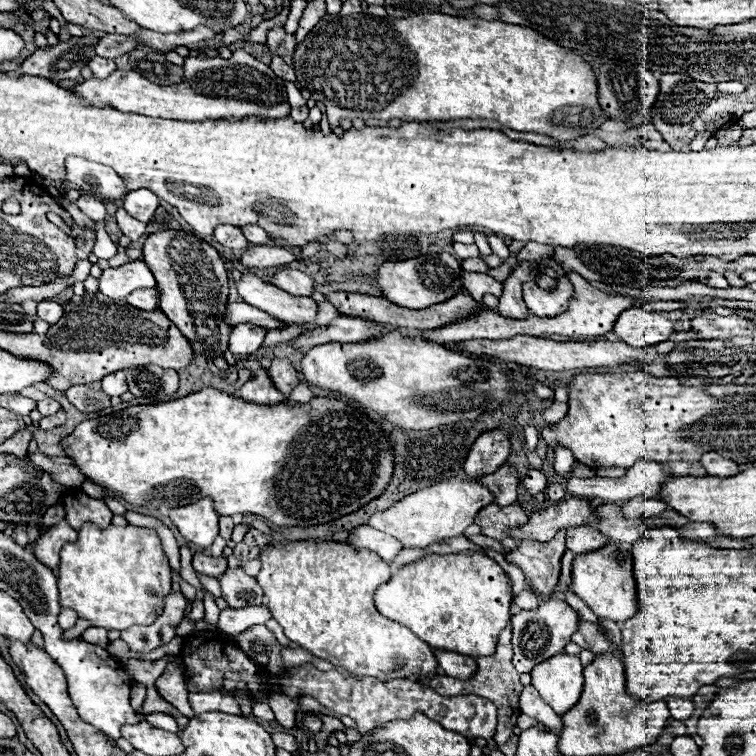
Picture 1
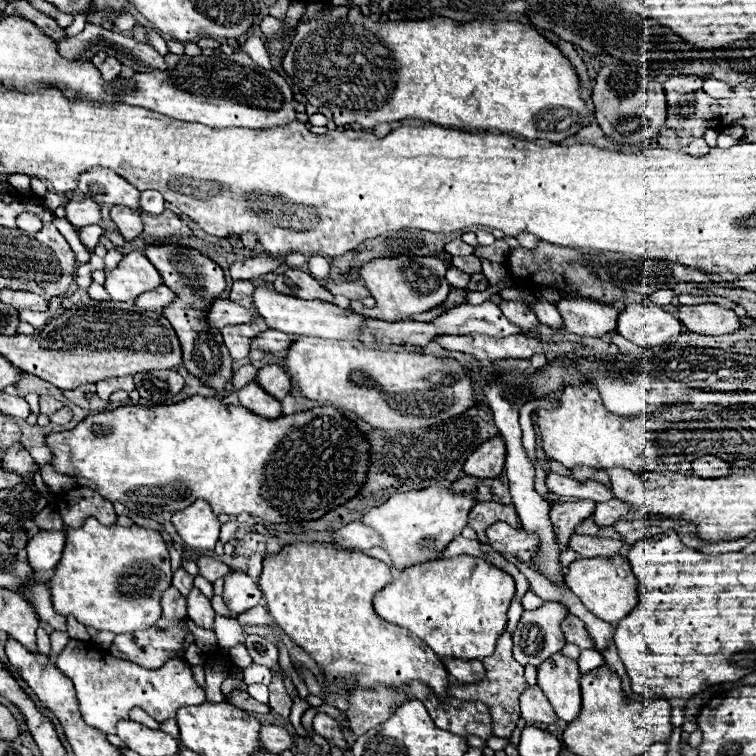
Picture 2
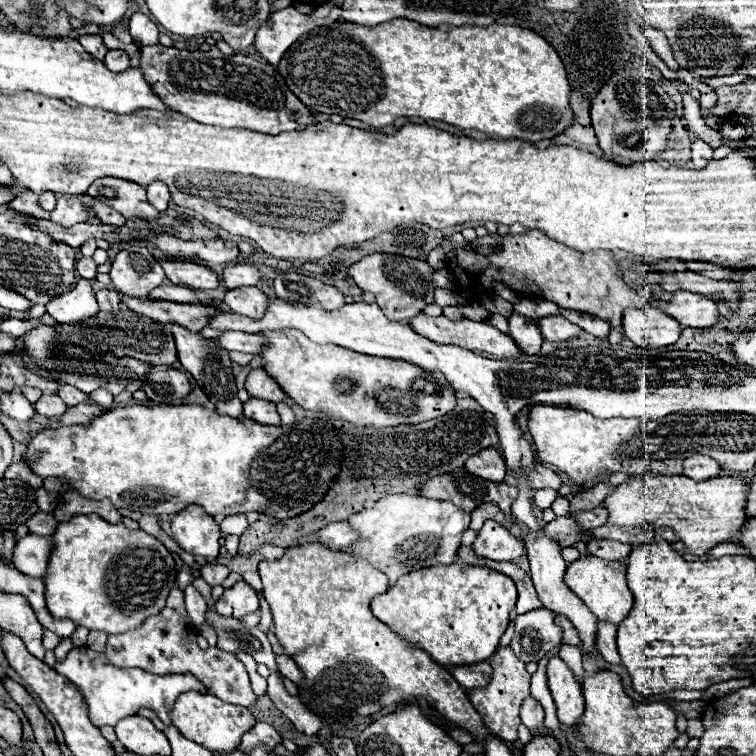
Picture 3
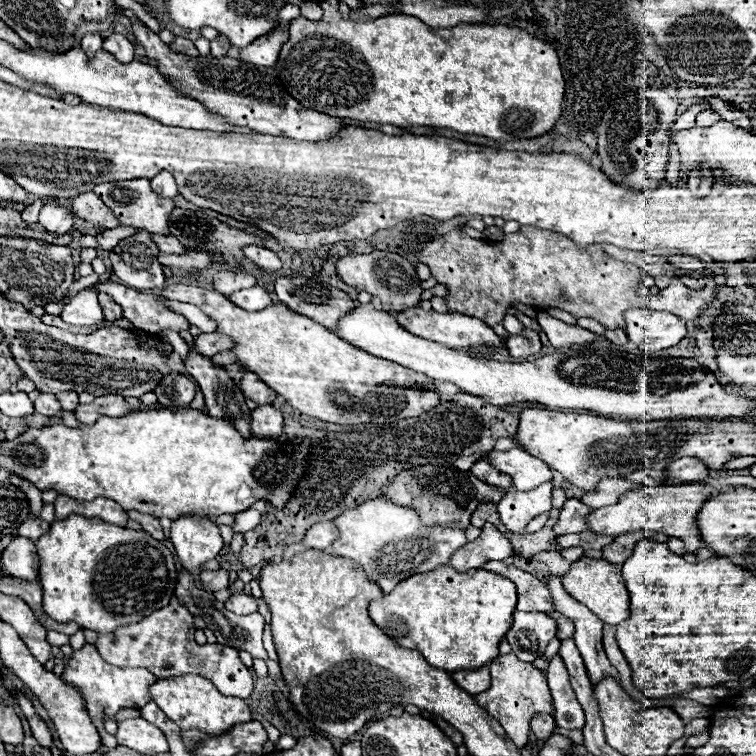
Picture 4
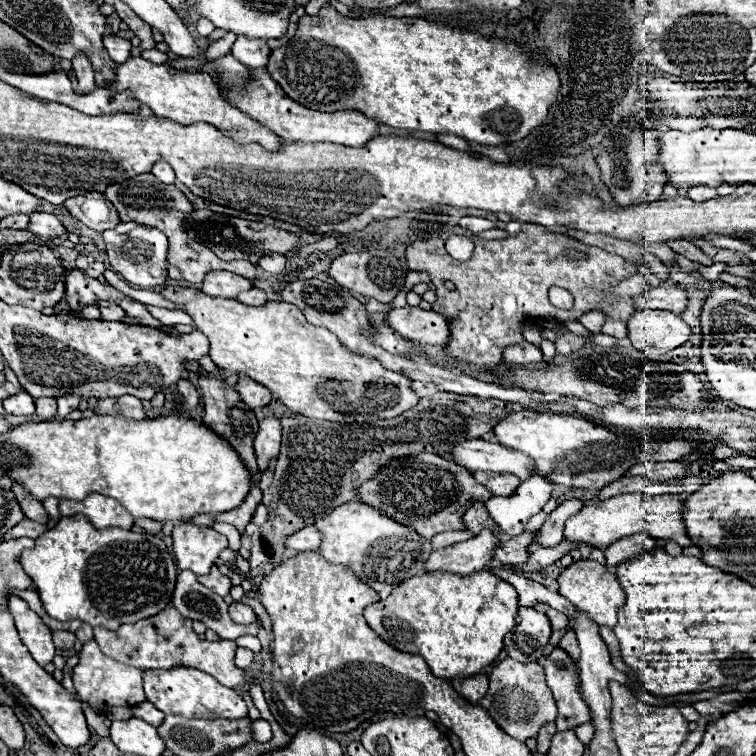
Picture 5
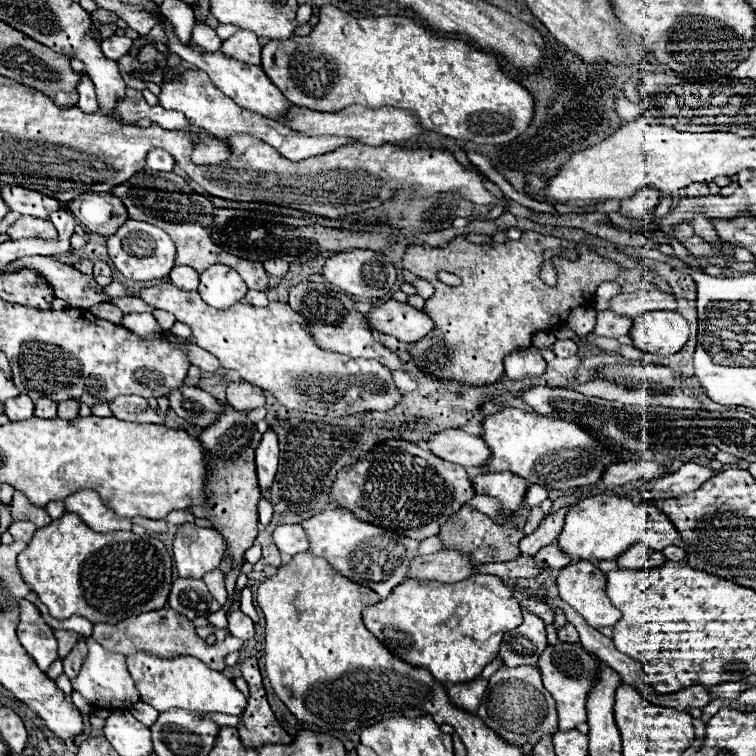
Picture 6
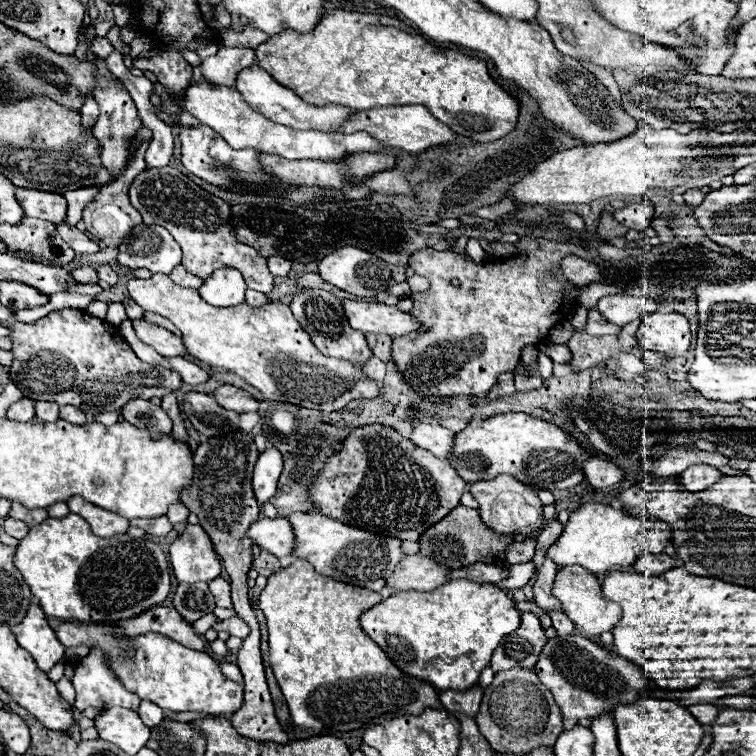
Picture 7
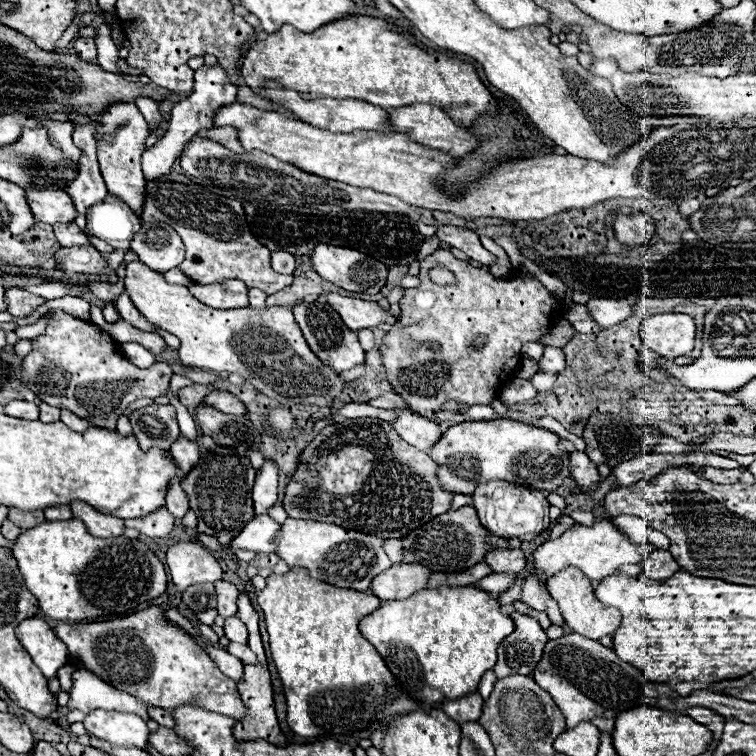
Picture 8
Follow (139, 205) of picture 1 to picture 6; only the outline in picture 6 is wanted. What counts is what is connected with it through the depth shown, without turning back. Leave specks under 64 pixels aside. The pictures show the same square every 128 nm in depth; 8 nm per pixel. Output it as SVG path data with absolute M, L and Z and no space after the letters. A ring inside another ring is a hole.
M152 150L146 158L146 164L154 172L172 172L174 158L170 158L170 154L166 154L164 150Z

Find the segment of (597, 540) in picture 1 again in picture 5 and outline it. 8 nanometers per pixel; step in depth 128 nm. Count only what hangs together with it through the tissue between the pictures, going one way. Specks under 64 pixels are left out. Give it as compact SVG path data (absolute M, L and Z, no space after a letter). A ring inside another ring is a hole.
M646 532L634 534L630 538L622 538L604 550L606 566L614 568L614 566L622 564L624 560L638 556L642 552L650 552L654 548L656 548L656 538L650 538L650 534L646 534Z

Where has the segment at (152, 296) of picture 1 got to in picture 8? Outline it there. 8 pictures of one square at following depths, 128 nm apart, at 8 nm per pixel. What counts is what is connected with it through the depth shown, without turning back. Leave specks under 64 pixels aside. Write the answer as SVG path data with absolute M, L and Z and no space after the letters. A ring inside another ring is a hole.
M130 262L126 266L124 286L148 322L180 338L182 346L178 352L184 366L210 370L214 374L236 372L258 392L280 404L332 406L334 398L348 388L348 382L336 370L324 366L310 350L294 322L292 310L286 306L216 310L198 302L186 286L168 284L162 274L142 262Z

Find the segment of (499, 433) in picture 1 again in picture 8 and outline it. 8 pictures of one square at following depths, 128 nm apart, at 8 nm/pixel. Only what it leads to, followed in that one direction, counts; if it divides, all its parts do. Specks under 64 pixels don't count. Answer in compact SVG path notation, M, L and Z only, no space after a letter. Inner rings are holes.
M494 480L494 482L486 482L478 486L472 494L472 500L474 500L474 508L478 510L482 526L494 536L520 538L522 542L530 542L548 528L546 518L548 518L550 504L546 502L544 494L538 490L526 490L510 482Z

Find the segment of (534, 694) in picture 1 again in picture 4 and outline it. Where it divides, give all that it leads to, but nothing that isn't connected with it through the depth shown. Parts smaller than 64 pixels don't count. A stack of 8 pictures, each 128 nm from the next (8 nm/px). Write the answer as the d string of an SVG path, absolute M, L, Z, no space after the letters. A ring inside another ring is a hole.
M534 714L532 720L530 720L530 730L534 732L534 736L544 742L546 738L552 736L552 730L554 730L554 716L550 714Z

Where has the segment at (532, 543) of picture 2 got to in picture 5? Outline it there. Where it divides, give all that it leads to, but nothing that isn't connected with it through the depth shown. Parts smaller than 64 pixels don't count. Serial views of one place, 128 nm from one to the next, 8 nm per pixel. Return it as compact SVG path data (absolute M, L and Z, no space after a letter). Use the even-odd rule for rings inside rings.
M482 530L478 536L434 550L426 562L426 572L452 572L452 574L474 574L484 570L490 560L494 560L494 552L500 546L500 540L490 532Z

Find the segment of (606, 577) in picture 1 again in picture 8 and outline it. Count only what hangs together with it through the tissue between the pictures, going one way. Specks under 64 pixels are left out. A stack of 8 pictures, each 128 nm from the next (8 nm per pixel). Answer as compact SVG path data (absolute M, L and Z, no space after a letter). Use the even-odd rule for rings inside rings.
M570 566L554 576L550 576L546 580L546 586L548 586L548 592L550 596L558 602L560 610L562 610L562 616L566 620L566 626L576 632L576 634L582 634L590 640L600 640L602 636L608 636L608 634L614 634L614 630L618 630L620 626L620 610L618 608L612 608L612 606L606 606L602 604L596 596L594 596L594 586L592 586L592 580L586 578L582 574L582 570Z

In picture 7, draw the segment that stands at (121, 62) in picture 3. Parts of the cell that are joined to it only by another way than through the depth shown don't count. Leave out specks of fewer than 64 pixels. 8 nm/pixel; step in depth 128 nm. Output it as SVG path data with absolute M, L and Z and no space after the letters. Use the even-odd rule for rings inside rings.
M94 36L90 40L90 52L96 54L98 58L108 58L114 52L114 46L108 42L108 38L98 38Z

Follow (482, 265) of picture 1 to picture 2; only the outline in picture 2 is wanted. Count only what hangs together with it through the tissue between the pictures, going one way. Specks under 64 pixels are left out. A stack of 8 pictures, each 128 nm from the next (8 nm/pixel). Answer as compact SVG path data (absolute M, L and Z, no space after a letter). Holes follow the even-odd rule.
M454 256L452 266L468 272L468 274L478 274L480 272L480 258L478 256Z

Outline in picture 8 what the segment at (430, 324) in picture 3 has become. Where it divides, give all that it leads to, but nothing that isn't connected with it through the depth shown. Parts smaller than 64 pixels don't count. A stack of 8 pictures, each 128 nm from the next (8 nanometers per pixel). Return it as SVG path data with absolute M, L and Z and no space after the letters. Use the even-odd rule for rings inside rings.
M328 294L330 306L342 316L344 324L350 330L362 330L362 328L378 328L382 322L394 326L398 322L396 316L392 316L388 310L380 308L376 302L366 302L358 298L348 298L340 294Z

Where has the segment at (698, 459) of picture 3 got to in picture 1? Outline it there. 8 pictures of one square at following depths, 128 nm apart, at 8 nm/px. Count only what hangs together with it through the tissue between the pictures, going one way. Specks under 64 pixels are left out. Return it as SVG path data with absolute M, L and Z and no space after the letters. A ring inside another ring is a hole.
M706 452L700 460L700 464L708 470L710 476L720 476L720 478L728 478L728 476L736 476L740 470L738 470L738 464L730 458L724 458L720 456L718 452Z

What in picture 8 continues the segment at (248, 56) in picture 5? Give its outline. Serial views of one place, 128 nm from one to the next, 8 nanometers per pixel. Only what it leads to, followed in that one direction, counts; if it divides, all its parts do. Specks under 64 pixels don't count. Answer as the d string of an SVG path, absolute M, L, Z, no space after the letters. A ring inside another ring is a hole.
M204 64L202 68L196 70L194 74L194 90L192 90L192 96L178 102L174 108L172 108L172 116L170 116L170 122L168 122L168 130L166 134L162 136L162 140L158 140L152 148L148 148L142 156L142 170L144 170L144 176L146 180L150 178L158 178L162 174L168 174L172 170L172 164L174 160L182 154L182 148L184 144L202 128L212 128L214 122L214 114L220 106L226 106L230 102L236 100L236 94L238 94L238 86L234 82L230 82L230 78L226 76L224 68L220 64L216 66L208 66Z

